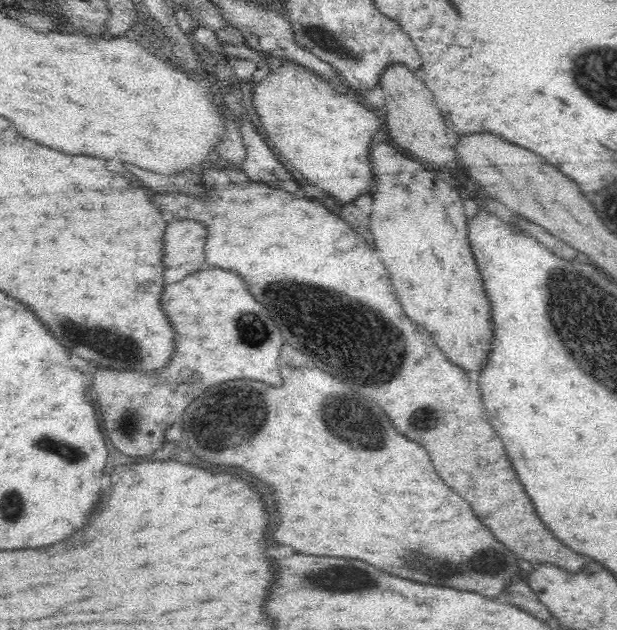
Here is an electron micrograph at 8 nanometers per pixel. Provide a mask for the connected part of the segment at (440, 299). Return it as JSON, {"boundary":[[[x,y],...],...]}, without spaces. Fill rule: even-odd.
{"boundary":[[[371,143],[371,163],[377,187],[371,203],[371,231],[375,235],[375,245],[381,253],[381,261],[387,267],[387,273],[391,275],[393,291],[403,305],[405,315],[411,321],[423,325],[441,347],[441,351],[447,355],[447,359],[451,359],[455,365],[463,367],[465,371],[481,371],[491,351],[491,308],[467,239],[467,217],[463,211],[463,203],[455,187],[411,159],[387,143]],[[381,187],[385,189],[385,193],[379,191]]]}

